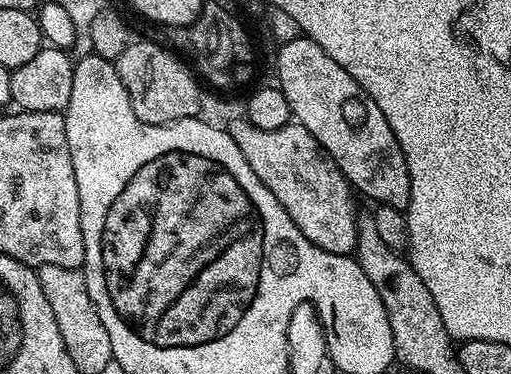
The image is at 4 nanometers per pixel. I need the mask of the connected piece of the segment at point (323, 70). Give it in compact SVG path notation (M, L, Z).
M300 34L293 41L280 45L277 52L276 87L281 89L287 106L291 106L293 120L302 124L323 146L323 150L339 166L358 193L378 205L389 204L392 208L408 209L411 202L411 178L403 150L383 118L383 110L371 102L371 98L319 46L308 36Z

